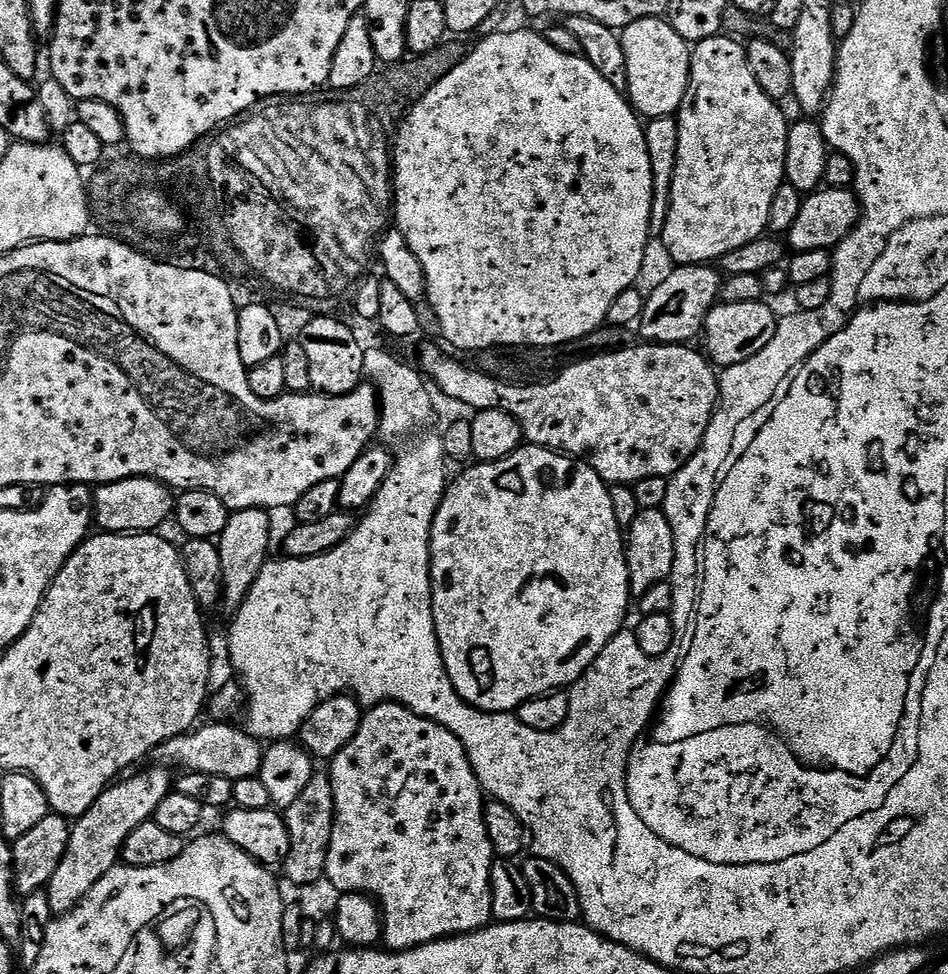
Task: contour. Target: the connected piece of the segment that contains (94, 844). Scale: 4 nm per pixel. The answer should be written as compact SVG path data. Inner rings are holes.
M159 767L140 772L137 776L117 779L104 789L94 806L90 806L90 810L86 810L86 814L72 824L66 854L62 854L62 862L58 862L58 870L54 870L54 878L50 878L46 889L48 905L54 914L63 914L79 906L80 900L94 890L98 878L116 867L126 838L130 838L130 834L138 830L142 822L155 817L158 802L162 802L162 798L166 798L174 788L174 776L168 773L171 771L167 767Z

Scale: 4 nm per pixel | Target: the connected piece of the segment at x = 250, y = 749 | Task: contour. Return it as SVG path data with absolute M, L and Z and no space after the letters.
M211 722L203 728L197 727L183 736L175 736L162 746L163 763L168 766L177 764L188 772L201 772L218 778L238 781L242 778L259 775L261 762L264 761L263 745L243 727L235 728L232 722Z

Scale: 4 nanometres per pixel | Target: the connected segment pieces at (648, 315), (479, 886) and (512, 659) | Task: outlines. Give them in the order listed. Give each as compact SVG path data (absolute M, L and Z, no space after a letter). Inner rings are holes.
M686 264L671 270L673 272L652 293L647 293L638 329L644 335L641 337L653 344L687 345L703 333L705 318L720 300L722 276L707 264Z
M376 704L367 709L360 717L358 734L342 746L342 750L330 761L330 775L334 790L334 826L330 834L330 846L326 854L324 875L327 883L332 883L337 893L360 892L363 896L371 896L376 901L382 917L382 944L393 952L405 952L435 940L445 940L447 936L465 936L468 932L477 932L493 923L492 919L492 866L494 853L490 834L486 834L486 818L484 806L486 793L480 787L478 778L468 761L466 750L450 730L438 726L425 716L414 714L401 704Z
M521 446L517 452L489 464L468 466L460 477L453 479L444 493L432 523L432 609L438 646L454 690L467 704L483 712L515 713L517 706L535 696L567 689L580 679L602 654L605 646L625 627L624 615L628 612L628 554L626 536L614 518L614 502L610 502L610 488L590 465L579 459L552 452L549 448Z

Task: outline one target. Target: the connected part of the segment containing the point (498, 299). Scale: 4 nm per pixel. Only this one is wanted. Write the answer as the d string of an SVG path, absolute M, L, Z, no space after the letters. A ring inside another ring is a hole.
M501 30L492 37L481 39L476 45L477 48L465 55L464 61L457 66L456 72L452 76L448 76L436 88L432 95L426 100L420 100L411 108L407 109L406 115L400 122L399 128L394 132L394 224L395 227L406 238L406 242L410 246L410 250L414 250L414 258L418 258L418 262L422 262L422 270L426 274L426 286L428 294L426 303L434 306L434 314L436 315L436 323L438 325L439 335L444 335L450 343L456 348L465 348L471 354L479 354L486 348L495 348L501 344L527 344L530 348L555 348L557 346L565 346L571 340L583 341L585 338L597 332L598 329L605 327L608 315L610 314L610 306L614 306L614 302L618 298L618 294L622 294L628 288L633 287L637 283L636 279L640 276L640 271L644 268L644 255L648 252L648 243L650 237L648 227L650 226L650 210L652 209L652 171L650 170L650 154L646 150L646 138L644 137L644 124L635 108L632 107L627 95L620 92L614 86L610 86L610 82L606 82L606 78L602 78L602 74L598 70L594 70L594 66L590 66L590 62L583 56L575 56L574 54L562 54L562 50L558 50L558 46L554 46L548 41L547 35L536 32L508 32L509 30Z

